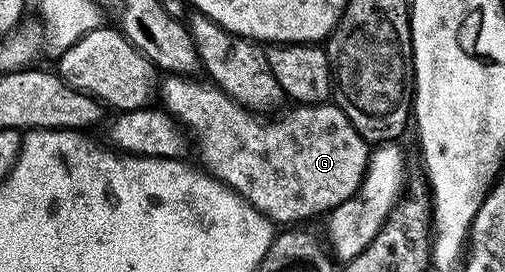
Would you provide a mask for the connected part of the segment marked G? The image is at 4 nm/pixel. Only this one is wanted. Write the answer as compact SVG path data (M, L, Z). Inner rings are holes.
M174 74L166 75L164 79L159 84L160 103L178 124L187 129L192 143L193 140L197 143L204 171L216 176L228 188L234 188L242 198L249 201L250 206L272 220L274 225L297 226L300 220L309 220L320 212L328 214L344 200L351 199L365 181L371 155L370 145L357 133L355 126L351 126L347 114L343 114L336 103L297 104L290 112L282 111L272 118L266 118L237 104L208 79L193 80L197 78Z

